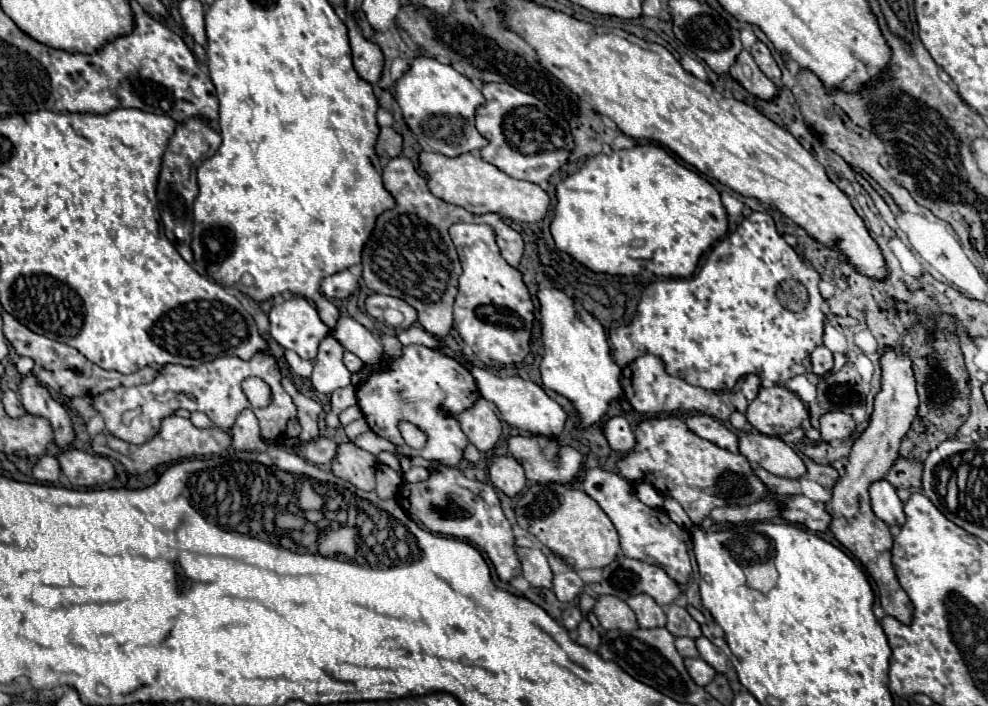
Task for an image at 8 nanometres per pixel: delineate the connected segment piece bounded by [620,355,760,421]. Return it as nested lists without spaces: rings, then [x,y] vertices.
[[[642,355],[642,357],[634,359],[630,365],[626,365],[622,369],[620,383],[622,383],[624,395],[630,401],[630,405],[642,415],[660,413],[660,411],[672,413],[672,411],[678,411],[678,409],[686,409],[686,411],[698,411],[698,413],[710,415],[710,417],[720,419],[720,421],[728,421],[732,411],[744,413],[744,409],[748,407],[748,401],[752,401],[752,397],[756,397],[756,393],[760,389],[760,379],[756,375],[742,377],[738,381],[738,387],[734,387],[732,391],[722,391],[722,393],[708,391],[708,389],[702,389],[702,387],[694,387],[694,385],[686,383],[684,379],[668,375],[664,361],[656,355]]]

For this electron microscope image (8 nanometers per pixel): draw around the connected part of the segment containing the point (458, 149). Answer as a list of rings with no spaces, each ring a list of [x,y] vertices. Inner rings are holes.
[[[430,57],[412,59],[410,69],[396,81],[396,101],[410,131],[428,139],[428,145],[436,153],[456,157],[484,147],[484,137],[474,127],[474,111],[476,105],[484,103],[484,97],[450,65],[442,65]]]

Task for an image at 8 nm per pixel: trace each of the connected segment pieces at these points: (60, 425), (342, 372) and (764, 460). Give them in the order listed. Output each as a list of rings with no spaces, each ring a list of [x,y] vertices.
[[[32,373],[22,379],[18,393],[20,393],[26,413],[48,419],[54,431],[54,445],[58,449],[66,449],[74,441],[74,429],[72,429],[72,421],[66,409],[50,397],[48,389],[42,387],[36,381],[36,377],[32,377]]]
[[[326,339],[322,341],[314,363],[314,373],[310,377],[314,391],[330,395],[332,391],[350,385],[350,377],[352,373],[346,369],[346,365],[342,363],[342,353],[344,347],[334,341],[334,339]]]
[[[744,433],[740,437],[740,453],[752,467],[762,467],[778,477],[798,479],[806,473],[802,459],[778,437],[762,433]]]

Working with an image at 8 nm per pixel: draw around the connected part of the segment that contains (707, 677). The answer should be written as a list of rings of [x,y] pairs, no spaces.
[[[700,657],[684,659],[684,665],[686,665],[690,677],[694,679],[694,683],[700,685],[700,687],[706,687],[714,679],[714,675],[716,675],[716,671],[704,659],[700,659]]]

